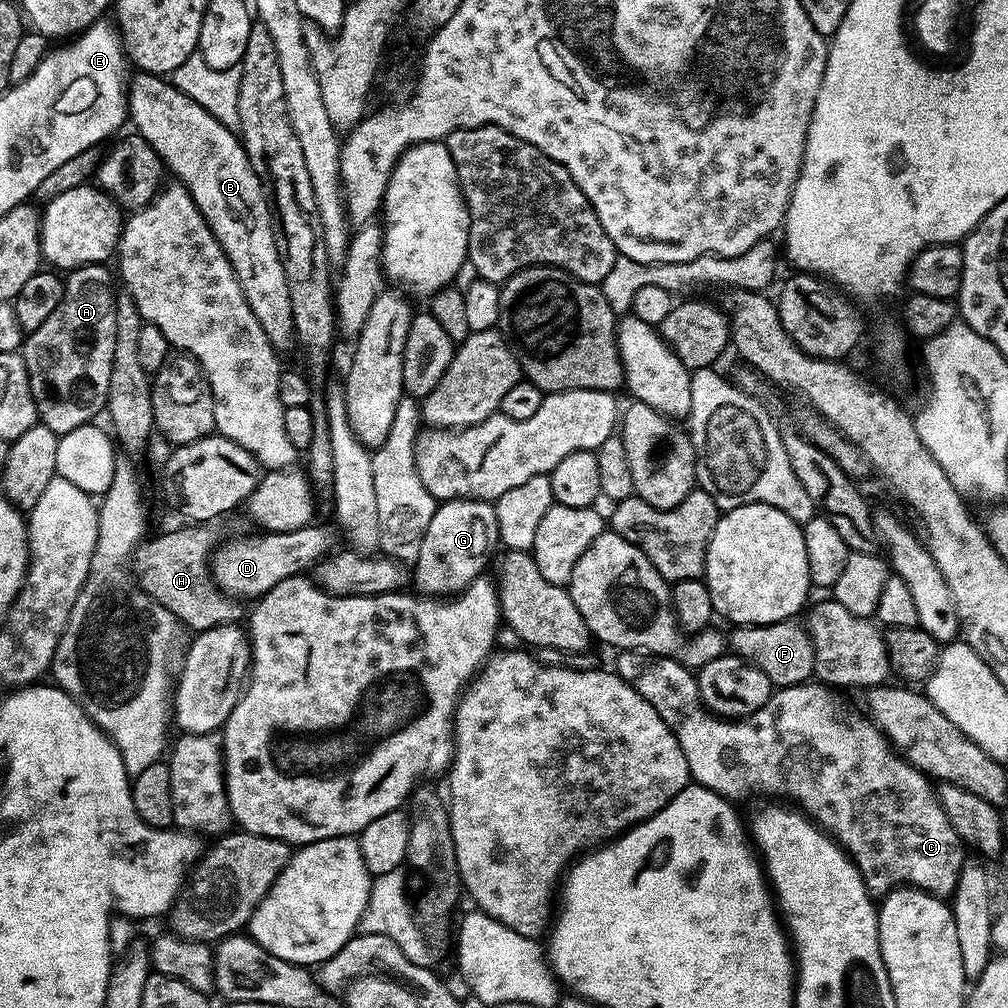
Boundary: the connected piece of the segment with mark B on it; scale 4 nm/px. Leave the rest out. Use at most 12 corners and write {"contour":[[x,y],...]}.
{"contour":[[154,72],[133,129],[188,189],[268,343],[294,344],[268,197],[239,135]]}

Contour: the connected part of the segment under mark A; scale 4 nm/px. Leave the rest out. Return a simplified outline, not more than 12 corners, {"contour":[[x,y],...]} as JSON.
{"contour":[[104,264],[63,277],[22,340],[39,423],[105,411],[117,289]]}

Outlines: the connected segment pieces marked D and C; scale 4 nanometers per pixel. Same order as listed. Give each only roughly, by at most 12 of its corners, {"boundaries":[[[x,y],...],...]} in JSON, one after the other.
{"boundaries":[[[313,522],[221,543],[220,591],[241,601],[315,568],[338,532]],[[671,656],[615,671],[695,783],[791,802],[873,897],[953,895],[966,845],[933,781],[819,682],[705,708]]]}

